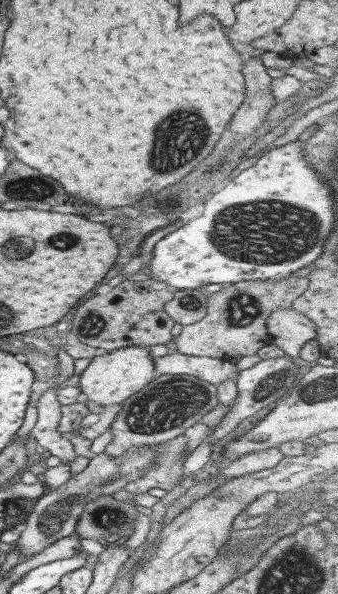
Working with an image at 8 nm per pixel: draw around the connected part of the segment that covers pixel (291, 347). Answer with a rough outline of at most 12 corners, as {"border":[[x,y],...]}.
{"border":[[291,307],[265,321],[270,342],[296,358],[317,327]]}

